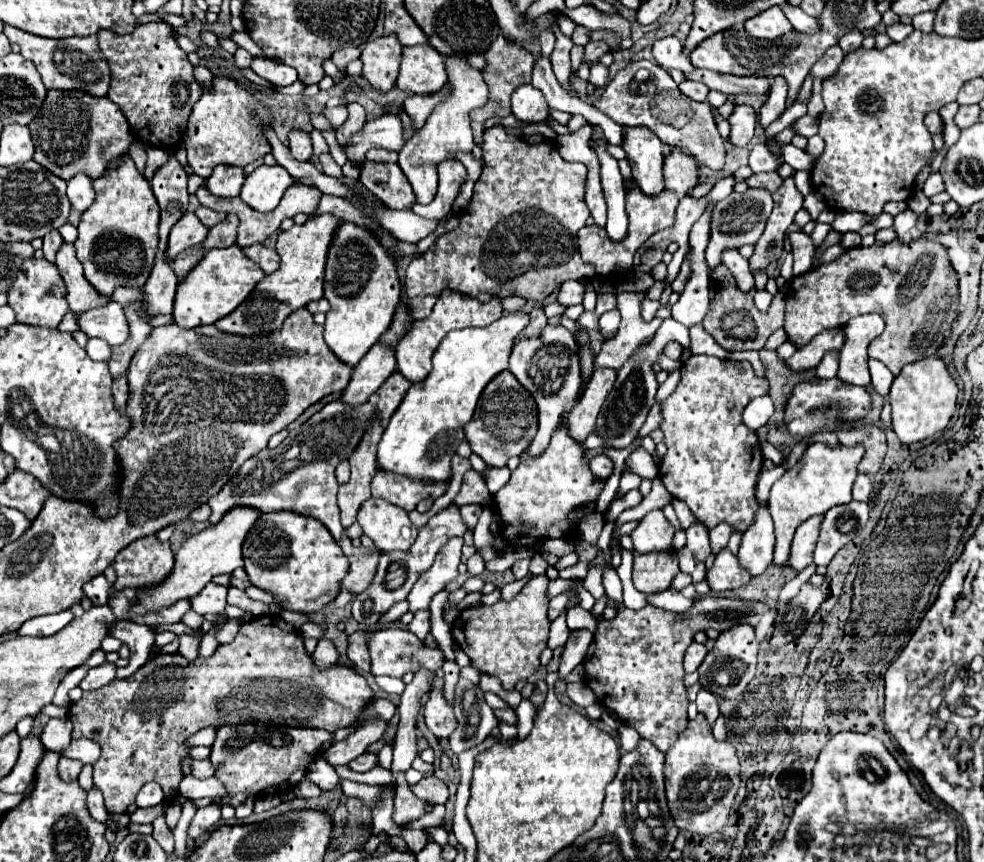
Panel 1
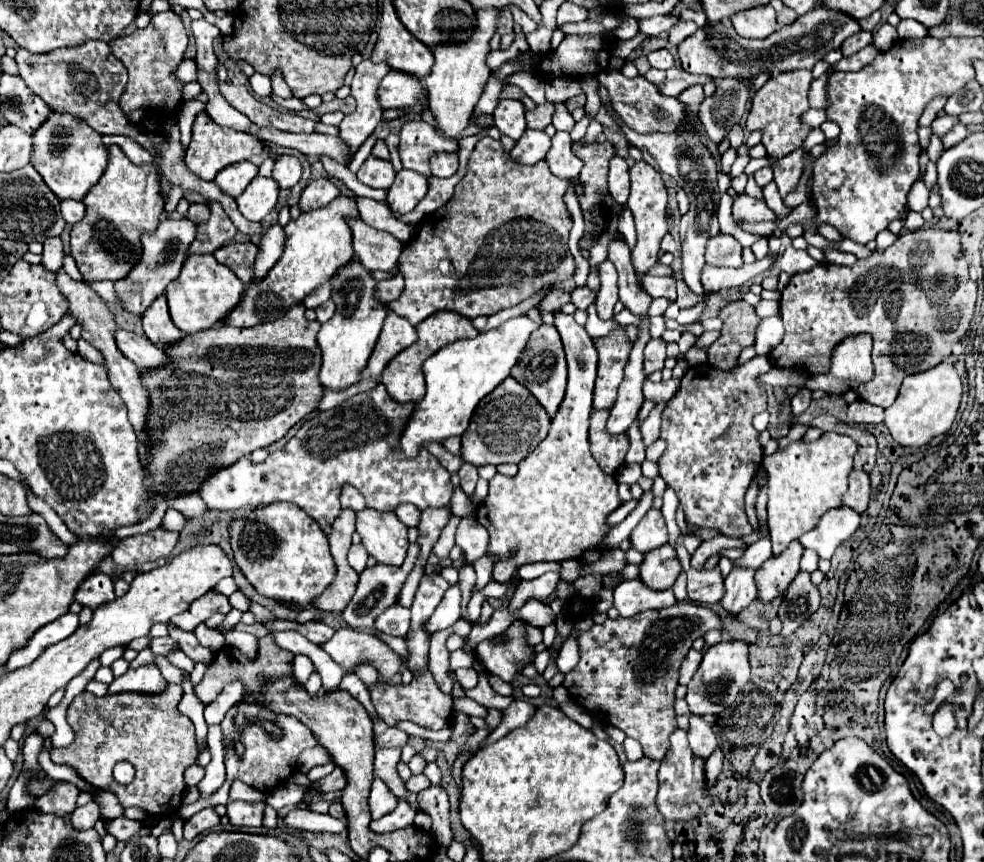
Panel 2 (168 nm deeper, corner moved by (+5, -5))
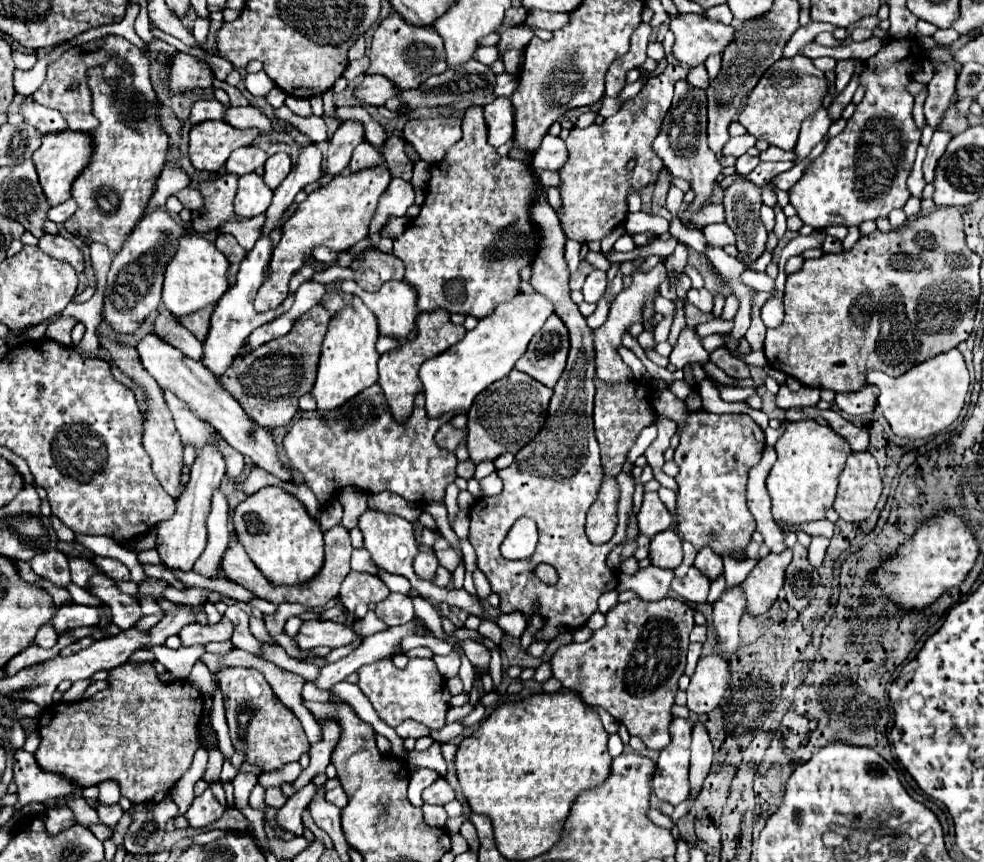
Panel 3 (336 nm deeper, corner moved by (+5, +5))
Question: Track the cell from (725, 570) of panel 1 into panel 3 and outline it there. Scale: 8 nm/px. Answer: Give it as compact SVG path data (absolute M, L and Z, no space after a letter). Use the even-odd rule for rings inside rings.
M690 566L688 574L684 578L674 578L672 580L672 590L688 602L706 602L708 592L710 592L710 580L698 572L698 568Z

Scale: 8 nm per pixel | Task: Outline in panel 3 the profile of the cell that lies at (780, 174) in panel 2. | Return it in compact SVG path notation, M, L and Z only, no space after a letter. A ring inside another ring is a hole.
M820 108L816 114L812 114L808 120L802 122L802 130L798 136L798 144L794 148L794 164L800 164L802 160L806 160L812 152L812 148L824 138L824 134L830 128L830 118L828 118L828 110Z

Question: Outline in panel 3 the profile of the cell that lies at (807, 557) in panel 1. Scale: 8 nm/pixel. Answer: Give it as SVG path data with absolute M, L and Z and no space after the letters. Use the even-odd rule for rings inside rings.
M786 548L780 554L770 552L768 556L758 560L756 568L742 582L750 614L760 616L770 610L770 606L778 598L780 588L784 586L784 574L790 560L792 560L790 548Z

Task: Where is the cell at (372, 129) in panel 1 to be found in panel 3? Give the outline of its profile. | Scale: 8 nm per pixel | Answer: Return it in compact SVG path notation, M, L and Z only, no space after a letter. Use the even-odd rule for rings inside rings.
M240 106L240 108L230 108L224 116L224 120L228 124L232 124L234 128L258 128L260 132L272 132L272 120L262 114L258 108L254 106Z

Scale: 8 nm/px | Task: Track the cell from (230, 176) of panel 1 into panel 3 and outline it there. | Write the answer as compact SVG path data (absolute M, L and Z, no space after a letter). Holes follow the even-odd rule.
M258 146L238 148L238 152L230 154L230 160L226 162L226 172L236 174L236 176L244 176L244 174L254 172L266 160L268 160L268 154L264 150L260 150Z

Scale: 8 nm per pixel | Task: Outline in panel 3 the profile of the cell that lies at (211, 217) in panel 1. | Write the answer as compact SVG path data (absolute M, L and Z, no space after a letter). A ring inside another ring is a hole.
M184 188L184 190L180 190L178 194L178 200L184 204L184 208L188 208L188 210L198 210L198 208L202 208L202 194L198 192L198 188Z

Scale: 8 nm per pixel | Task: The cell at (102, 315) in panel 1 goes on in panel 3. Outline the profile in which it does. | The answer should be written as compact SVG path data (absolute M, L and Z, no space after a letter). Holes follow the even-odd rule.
M148 334L144 336L138 344L136 350L142 358L144 368L150 372L150 376L164 388L174 392L182 402L188 404L188 408L204 422L208 422L210 426L214 426L230 446L234 446L240 454L250 456L260 468L264 468L266 472L282 478L282 480L290 480L290 470L284 468L278 462L278 454L276 454L276 446L274 440L270 436L270 432L266 428L256 426L240 408L240 404L218 384L216 376L210 376L210 370L206 366L202 366L196 360L190 360L188 356L184 356L180 350L174 350L170 344L166 344L164 340L160 340L156 334Z

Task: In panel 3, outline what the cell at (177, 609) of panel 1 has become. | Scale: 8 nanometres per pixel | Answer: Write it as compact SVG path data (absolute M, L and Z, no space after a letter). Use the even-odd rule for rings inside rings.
M222 668L216 676L218 686L224 694L230 738L234 748L244 752L244 764L258 766L264 772L270 772L278 770L286 762L298 760L302 752L310 750L300 720L274 696L262 672L254 668Z

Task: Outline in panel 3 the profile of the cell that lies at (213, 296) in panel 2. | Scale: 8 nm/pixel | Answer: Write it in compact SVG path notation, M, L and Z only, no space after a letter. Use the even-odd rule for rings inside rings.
M198 234L182 236L178 244L178 252L166 266L164 274L164 290L162 290L162 304L174 316L188 316L194 314L210 304L216 304L228 288L228 260L216 246L204 240Z

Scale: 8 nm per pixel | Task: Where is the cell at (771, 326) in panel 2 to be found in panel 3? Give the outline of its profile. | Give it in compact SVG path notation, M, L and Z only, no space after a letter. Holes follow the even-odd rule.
M770 298L762 310L760 310L760 318L764 322L766 328L778 328L784 320L784 304L780 298Z

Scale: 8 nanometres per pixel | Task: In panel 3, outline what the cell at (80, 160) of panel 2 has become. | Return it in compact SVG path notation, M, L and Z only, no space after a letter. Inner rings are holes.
M68 128L66 132L50 132L50 134L42 136L42 144L34 152L32 160L36 164L42 190L48 196L48 202L52 206L56 206L56 204L60 204L72 196L70 186L78 178L78 172L82 172L82 168L86 168L86 164L90 164L92 152L94 152L94 144L90 144L88 132Z

